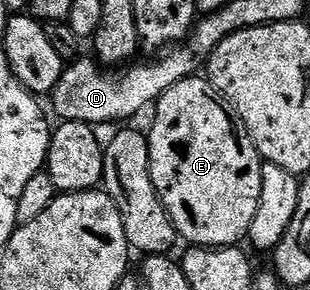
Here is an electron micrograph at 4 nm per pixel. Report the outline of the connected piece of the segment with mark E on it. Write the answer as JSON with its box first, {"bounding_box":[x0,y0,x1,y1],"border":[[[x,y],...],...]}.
{"bounding_box":[147,75,263,247],"border":[[[201,75],[175,83],[175,87],[157,98],[156,109],[153,126],[147,129],[149,170],[153,186],[157,188],[157,194],[173,220],[173,226],[193,247],[240,246],[249,236],[255,211],[259,211],[263,164],[263,158],[247,127],[241,122],[241,116],[233,110],[231,102],[221,96],[219,90]]]}

